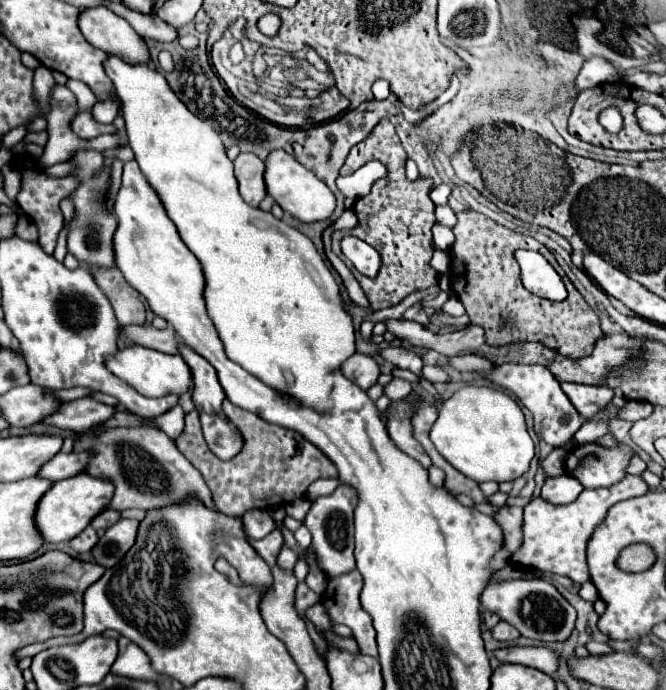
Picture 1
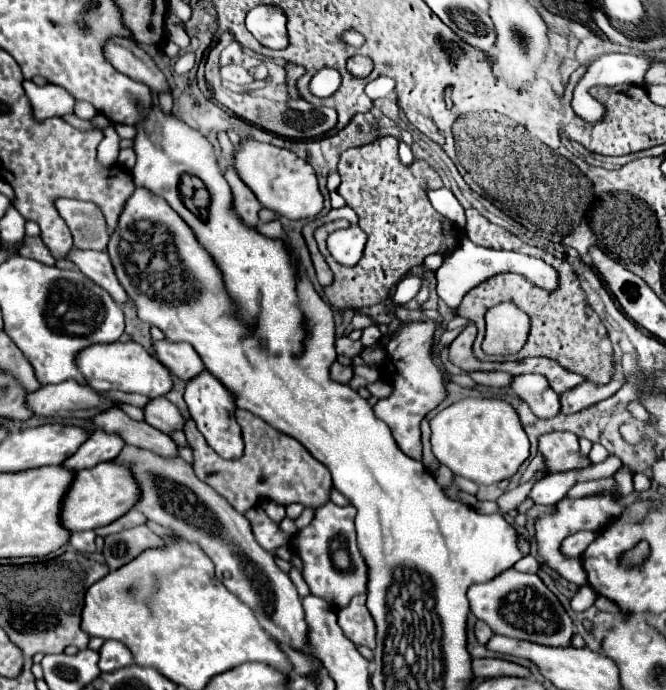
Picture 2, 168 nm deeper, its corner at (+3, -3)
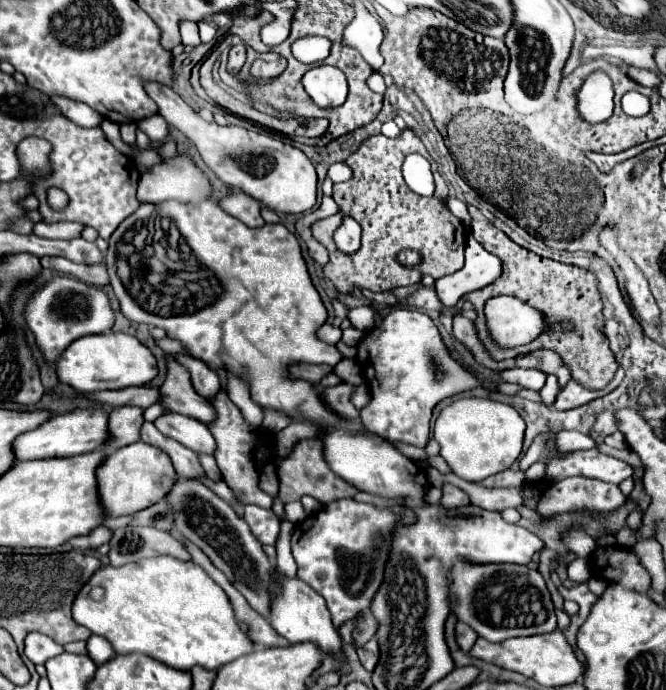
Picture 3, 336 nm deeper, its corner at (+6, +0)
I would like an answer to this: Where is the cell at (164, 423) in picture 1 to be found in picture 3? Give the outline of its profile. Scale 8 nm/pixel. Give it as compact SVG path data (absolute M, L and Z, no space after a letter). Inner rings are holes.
M199 454L198 457L202 467L205 469L204 471L206 475L210 477L210 479L215 482L222 480L222 476L214 456L212 457L212 455Z

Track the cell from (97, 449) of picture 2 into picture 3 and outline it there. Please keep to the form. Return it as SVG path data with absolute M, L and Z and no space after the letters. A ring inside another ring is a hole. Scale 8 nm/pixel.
M123 405L123 407L113 409L109 415L111 439L107 441L103 449L111 451L111 449L125 447L125 445L139 441L139 431L143 425L143 411L145 409L137 405Z

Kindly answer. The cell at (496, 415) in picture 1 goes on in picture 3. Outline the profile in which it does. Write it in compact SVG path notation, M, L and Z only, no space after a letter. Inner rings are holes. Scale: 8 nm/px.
M479 397L455 399L439 413L433 427L433 437L441 447L441 457L455 475L471 483L509 469L521 453L523 433L525 421L511 405Z

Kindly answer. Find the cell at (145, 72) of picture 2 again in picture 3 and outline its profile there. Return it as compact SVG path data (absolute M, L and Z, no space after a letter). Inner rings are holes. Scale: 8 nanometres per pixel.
M147 83L147 93L149 97L153 97L153 101L159 105L159 115L165 117L165 121L171 127L177 127L199 151L201 159L205 161L205 165L229 187L243 191L247 195L251 195L253 199L257 199L261 205L273 209L273 211L281 211L281 213L305 213L315 205L315 197L317 197L317 173L313 163L307 159L307 155L293 147L291 143L283 143L281 139L275 139L275 135L263 131L251 131L251 129L243 129L237 125L217 125L215 121L209 123L205 119L199 117L199 113L195 113L173 89L163 87L159 83Z

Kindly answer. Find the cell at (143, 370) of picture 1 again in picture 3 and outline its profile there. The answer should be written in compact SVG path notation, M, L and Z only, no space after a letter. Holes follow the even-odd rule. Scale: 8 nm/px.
M127 333L85 335L73 341L59 357L57 379L79 393L95 393L105 389L123 389L131 385L147 385L157 375L157 361L153 353Z

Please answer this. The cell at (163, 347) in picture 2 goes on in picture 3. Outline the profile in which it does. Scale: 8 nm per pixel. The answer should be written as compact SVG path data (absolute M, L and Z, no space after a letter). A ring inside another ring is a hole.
M183 355L183 361L187 361L187 367L191 369L191 381L193 381L195 391L205 399L213 399L221 389L217 373L211 371L203 361L199 361L195 357Z

